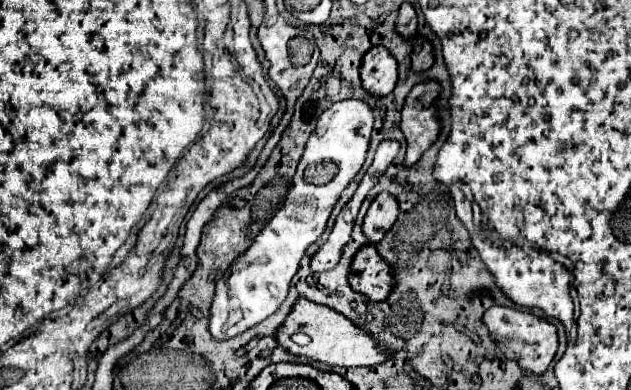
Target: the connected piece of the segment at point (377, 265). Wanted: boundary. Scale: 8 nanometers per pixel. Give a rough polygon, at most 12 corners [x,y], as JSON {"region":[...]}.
{"region":[[373,245],[353,259],[349,283],[371,301],[385,301],[393,269]]}

